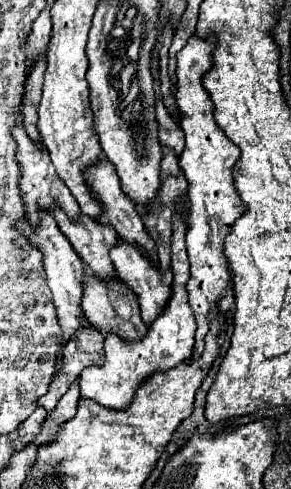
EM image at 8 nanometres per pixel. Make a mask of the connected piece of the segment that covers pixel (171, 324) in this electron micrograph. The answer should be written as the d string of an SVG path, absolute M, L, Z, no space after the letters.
M179 214L173 218L173 238L171 238L171 272L173 272L173 296L165 306L163 314L151 324L147 336L137 342L121 340L111 334L105 338L105 364L95 368L85 368L79 378L81 400L99 402L105 408L127 410L129 402L133 402L135 390L151 378L151 374L159 374L179 366L181 362L191 358L193 352L193 336L195 336L195 316L191 314L191 306L187 302L185 284L189 280L189 260L185 248L185 222Z

